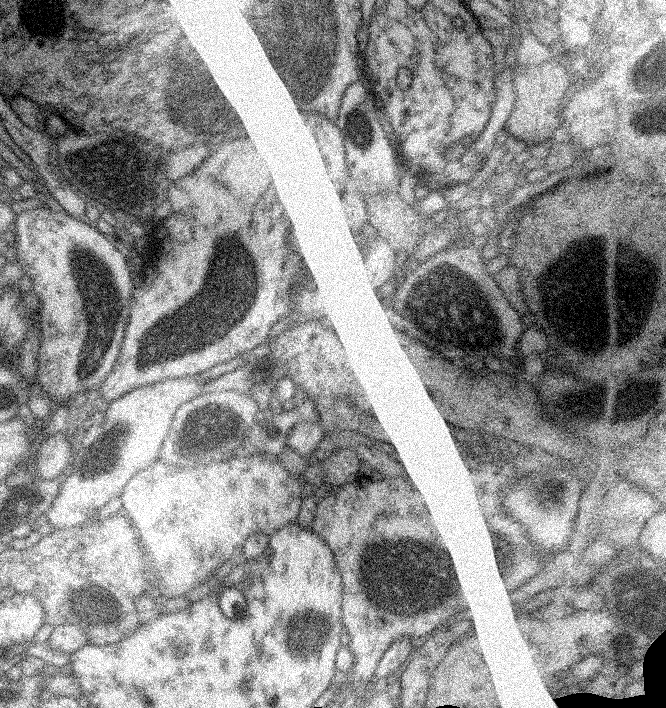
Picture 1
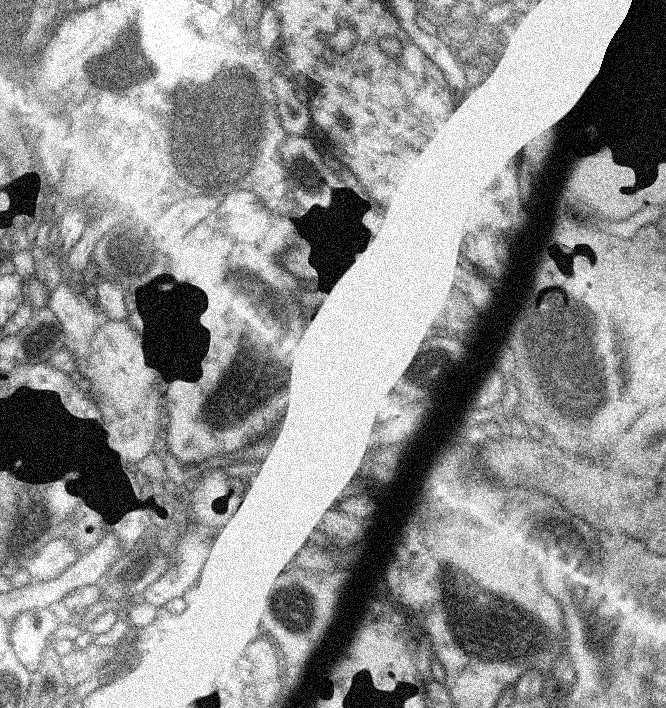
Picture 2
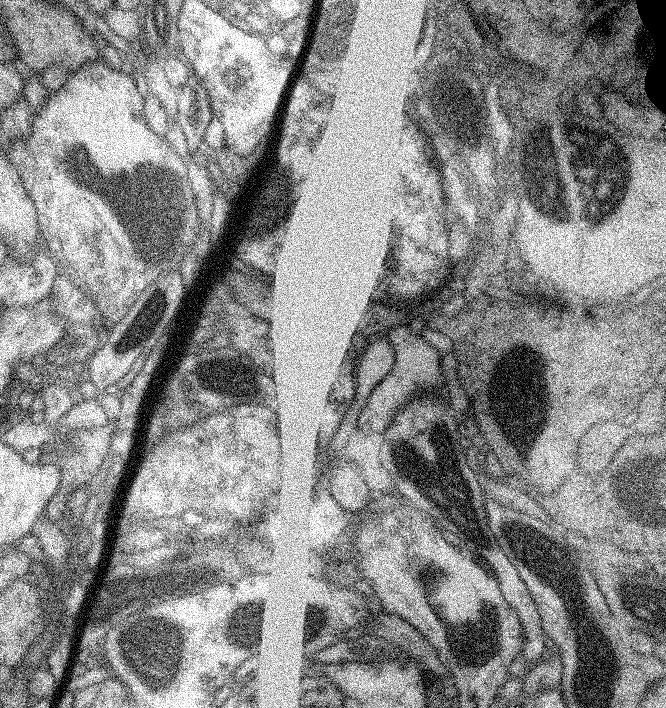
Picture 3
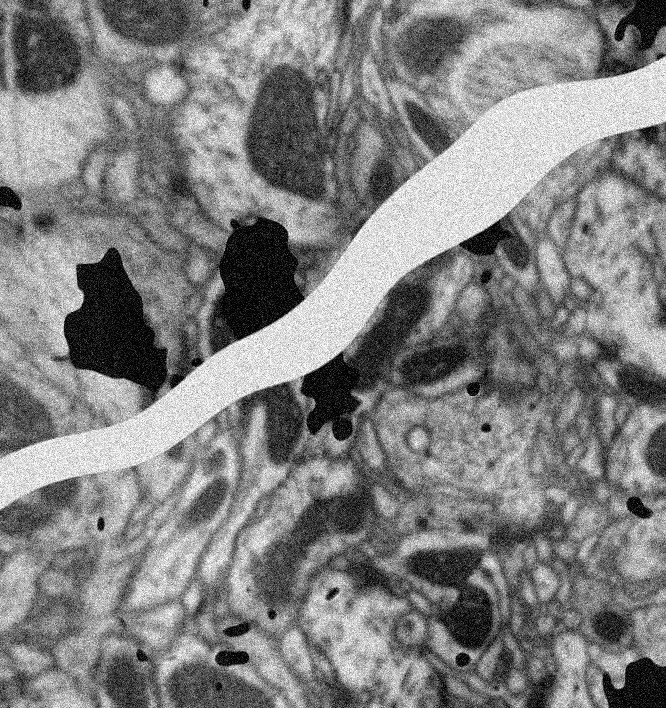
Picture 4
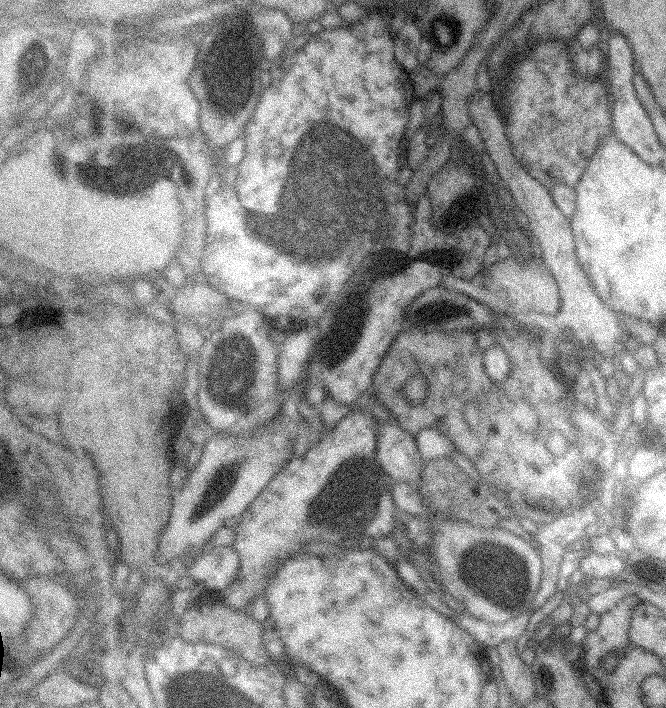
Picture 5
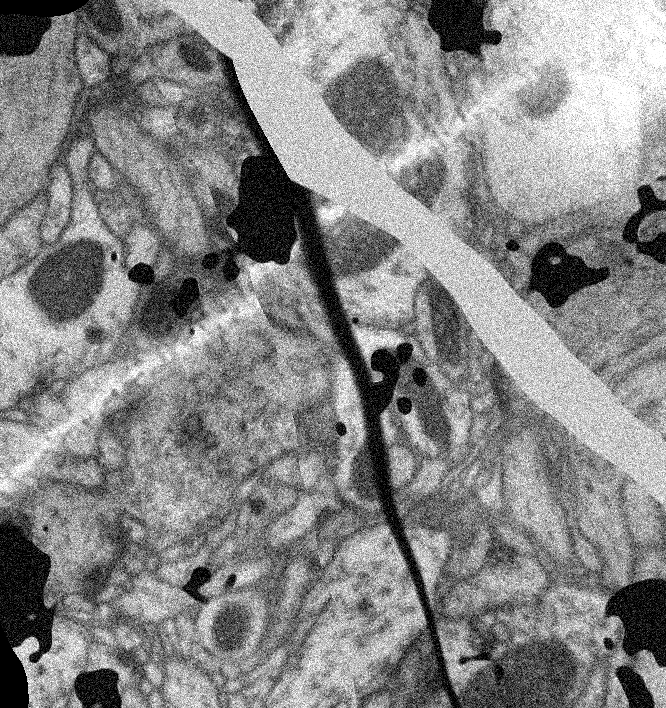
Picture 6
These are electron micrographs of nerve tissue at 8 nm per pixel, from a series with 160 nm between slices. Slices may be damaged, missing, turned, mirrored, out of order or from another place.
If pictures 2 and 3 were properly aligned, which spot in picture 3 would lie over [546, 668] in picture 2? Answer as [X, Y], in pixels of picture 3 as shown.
[546, 656]

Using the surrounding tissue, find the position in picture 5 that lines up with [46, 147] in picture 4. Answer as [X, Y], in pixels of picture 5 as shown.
[95, 240]

